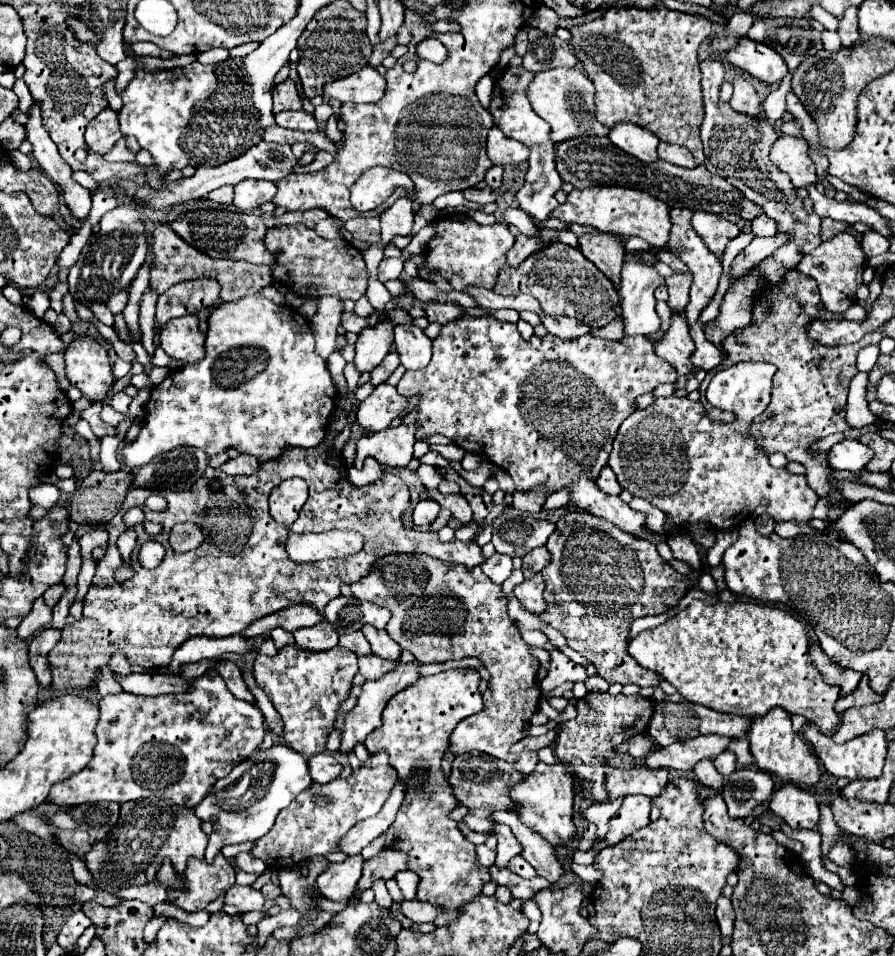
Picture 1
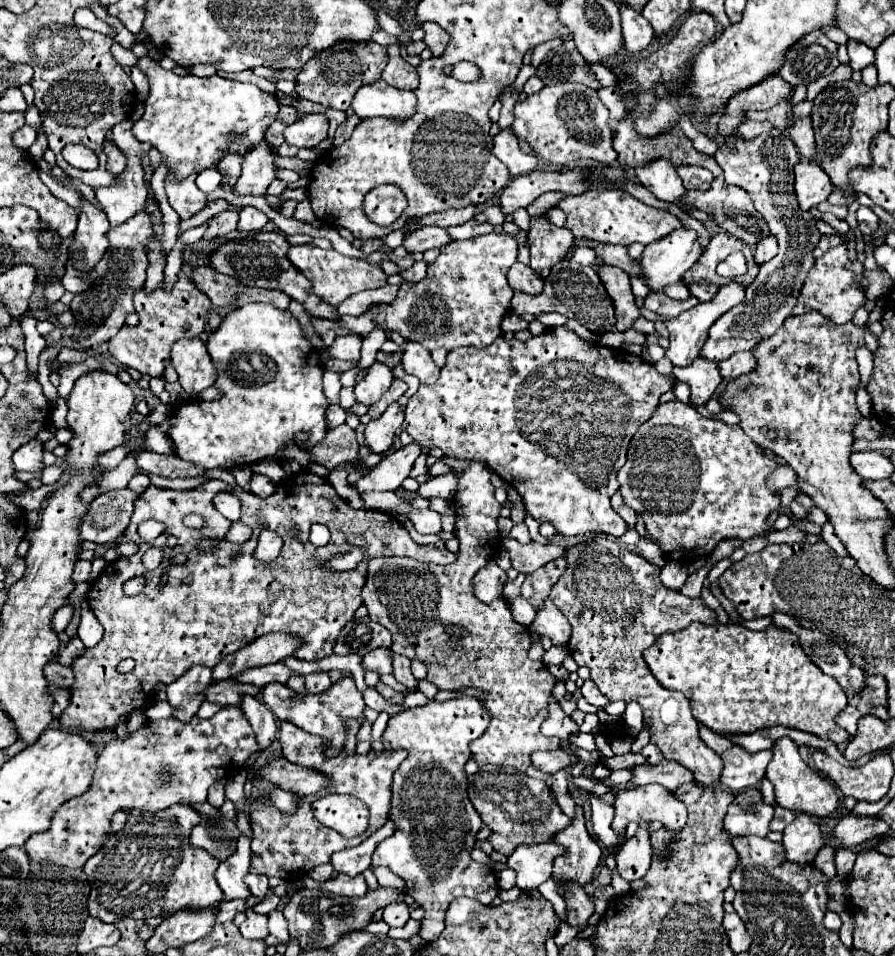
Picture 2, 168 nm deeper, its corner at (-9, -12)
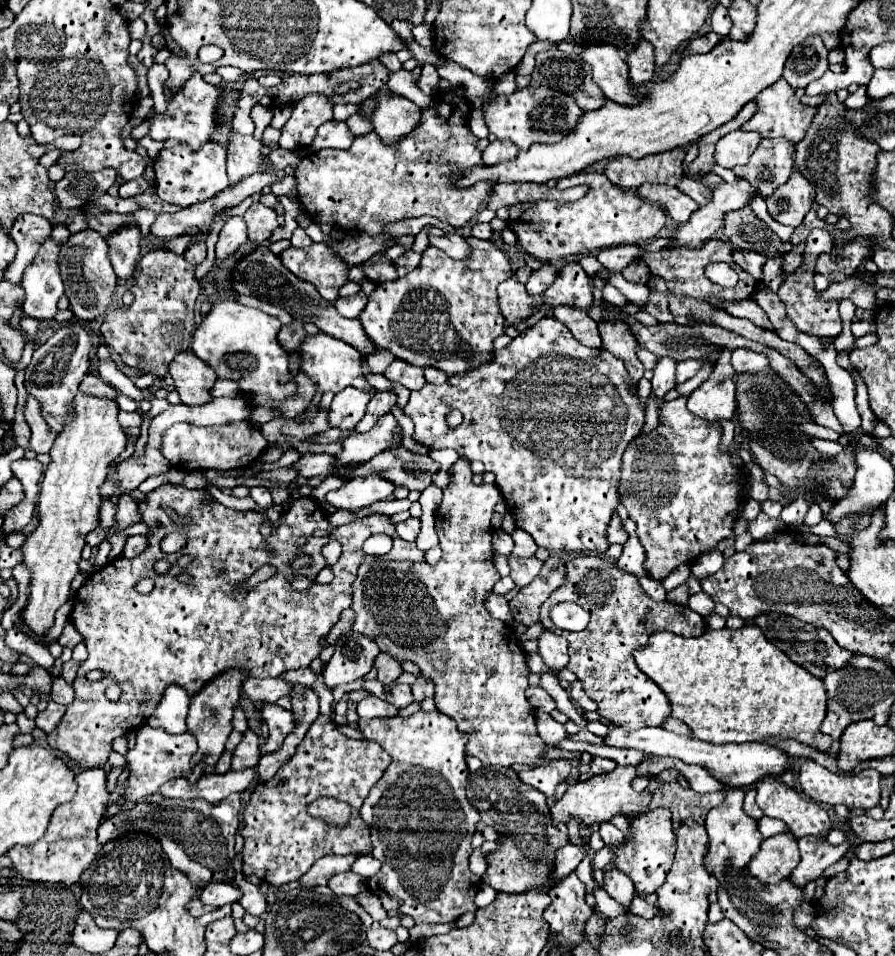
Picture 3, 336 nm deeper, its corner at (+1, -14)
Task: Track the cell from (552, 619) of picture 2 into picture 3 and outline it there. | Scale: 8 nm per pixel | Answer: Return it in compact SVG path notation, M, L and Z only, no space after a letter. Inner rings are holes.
M544 628L544 632L538 636L538 652L542 660L552 670L562 670L568 664L568 642L564 636L554 634L552 630Z

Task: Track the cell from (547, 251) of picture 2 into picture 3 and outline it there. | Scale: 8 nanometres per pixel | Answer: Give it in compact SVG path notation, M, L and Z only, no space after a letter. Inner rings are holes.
M548 262L542 264L542 268L534 270L534 272L530 274L528 282L526 282L528 294L532 294L532 296L544 294L546 286L550 286L550 282L554 280L554 276L556 276L556 266L552 266L552 264L548 264Z

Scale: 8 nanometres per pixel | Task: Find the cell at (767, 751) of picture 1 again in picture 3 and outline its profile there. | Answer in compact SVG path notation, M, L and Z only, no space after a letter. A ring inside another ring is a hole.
M762 778L762 780L756 784L756 790L758 790L756 802L758 802L758 806L764 810L764 814L770 816L770 818L778 818L778 820L786 822L786 824L788 824L788 830L790 830L796 838L802 838L802 836L808 836L808 834L814 834L814 836L824 838L826 832L830 830L828 812L826 812L818 802L812 802L808 796L804 796L804 794L798 792L796 788L786 786L780 778Z

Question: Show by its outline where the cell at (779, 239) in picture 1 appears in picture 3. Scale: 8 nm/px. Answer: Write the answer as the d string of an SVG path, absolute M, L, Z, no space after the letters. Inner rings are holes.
M672 358L656 360L652 376L652 392L658 396L658 404L662 404L664 394L676 386L676 366L678 362L672 362Z

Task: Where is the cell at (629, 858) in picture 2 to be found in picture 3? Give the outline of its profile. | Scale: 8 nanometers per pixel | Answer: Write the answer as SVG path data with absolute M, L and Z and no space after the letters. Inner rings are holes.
M610 868L604 872L604 890L614 898L618 900L620 904L624 904L626 908L630 906L632 902L632 896L634 896L634 886L632 886L632 880L628 878L628 874L624 874L622 870L616 870L616 868Z

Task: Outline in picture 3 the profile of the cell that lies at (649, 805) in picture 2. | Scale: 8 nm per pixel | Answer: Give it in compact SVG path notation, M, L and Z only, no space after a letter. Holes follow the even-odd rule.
M656 808L630 818L630 838L626 838L616 848L616 868L620 868L632 878L636 892L644 892L644 894L656 892L656 888L662 886L672 866L674 852L676 852L676 834L672 830L670 816L672 816L670 810Z

